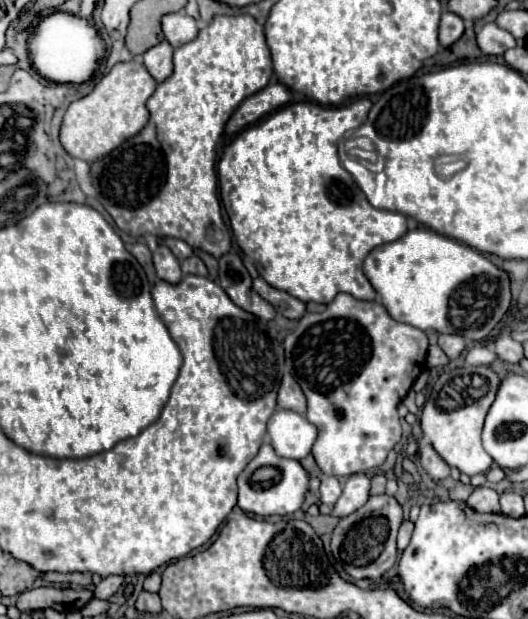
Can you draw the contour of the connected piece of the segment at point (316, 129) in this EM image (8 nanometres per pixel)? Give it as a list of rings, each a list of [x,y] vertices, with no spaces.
[[[360,98],[352,104],[344,104],[344,106],[322,106],[322,104],[316,104],[316,102],[294,102],[294,104],[288,104],[284,108],[280,108],[278,112],[270,114],[268,118],[244,128],[240,134],[236,134],[236,138],[224,148],[224,154],[218,162],[218,182],[220,182],[220,196],[222,196],[222,202],[224,202],[224,208],[228,212],[228,218],[230,218],[230,226],[232,226],[232,232],[234,232],[234,238],[238,242],[238,246],[242,248],[242,252],[246,256],[250,256],[260,272],[260,276],[272,286],[272,288],[278,288],[278,290],[284,290],[292,296],[296,296],[298,300],[302,302],[320,302],[320,304],[328,304],[334,300],[336,294],[340,292],[348,292],[352,294],[354,298],[358,300],[374,300],[374,288],[370,286],[368,278],[364,276],[362,272],[362,262],[366,258],[366,254],[370,250],[374,250],[376,246],[380,244],[386,244],[386,242],[394,242],[398,240],[402,234],[406,234],[406,216],[400,214],[400,212],[390,212],[390,210],[376,210],[370,206],[370,202],[366,200],[364,192],[356,186],[354,178],[350,176],[350,172],[346,172],[338,160],[338,140],[340,136],[344,136],[344,132],[348,130],[354,130],[358,126],[362,126],[362,122],[366,122],[366,114],[370,110],[372,102],[368,98]]]

